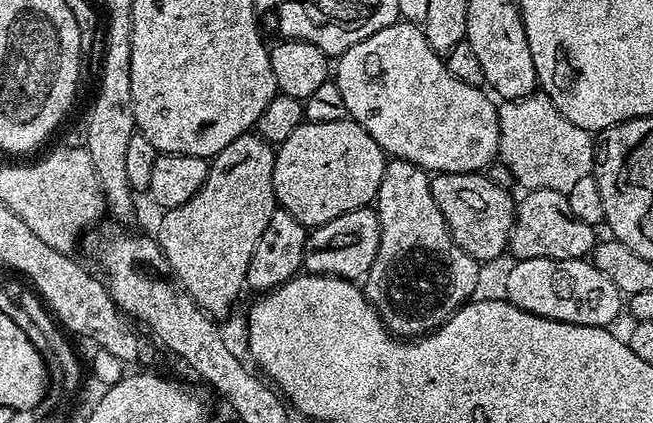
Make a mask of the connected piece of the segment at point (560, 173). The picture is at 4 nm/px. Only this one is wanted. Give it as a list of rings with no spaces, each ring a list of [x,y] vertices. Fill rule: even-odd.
[[[535,92],[518,100],[503,101],[498,107],[499,114],[499,159],[514,174],[517,183],[527,191],[552,189],[567,193],[579,179],[591,175],[595,167],[595,141],[584,128],[574,126],[561,114],[543,92]]]

